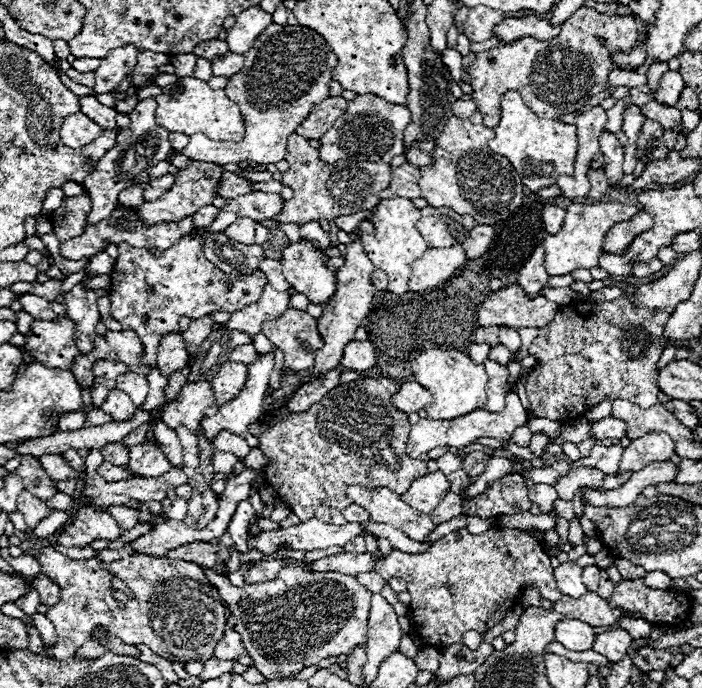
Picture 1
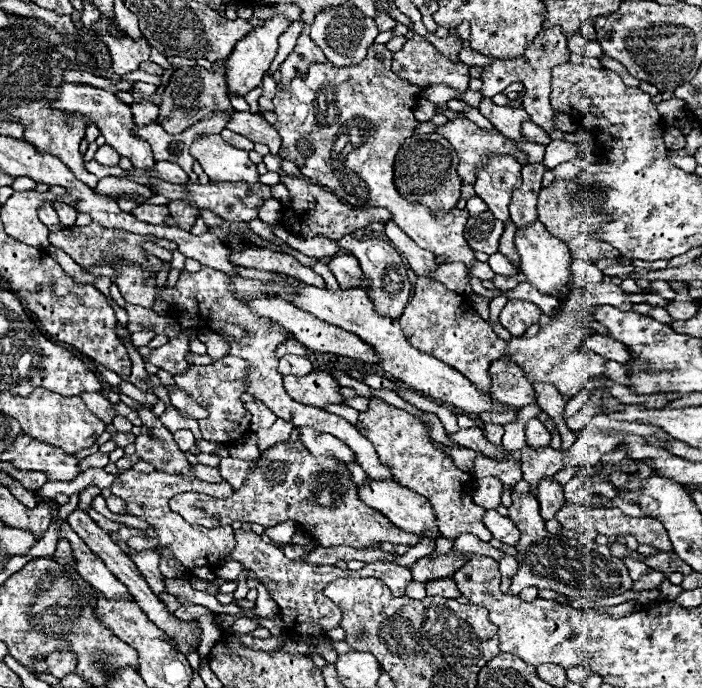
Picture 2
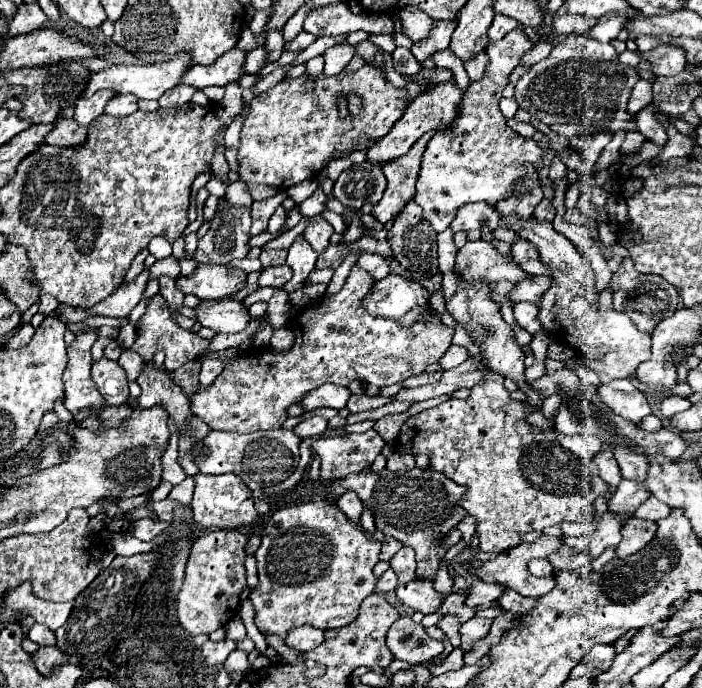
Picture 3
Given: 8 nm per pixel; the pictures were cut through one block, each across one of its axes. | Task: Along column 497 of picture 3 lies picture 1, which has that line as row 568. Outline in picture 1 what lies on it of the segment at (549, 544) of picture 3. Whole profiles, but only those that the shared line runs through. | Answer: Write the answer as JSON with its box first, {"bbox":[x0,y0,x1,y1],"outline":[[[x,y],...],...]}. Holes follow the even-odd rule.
{"bbox":[554,562,586,596],"outline":[[[564,562],[560,564],[556,570],[554,570],[554,576],[556,576],[556,584],[558,584],[558,590],[566,596],[582,596],[586,594],[586,586],[582,582],[582,568],[574,562]]]}

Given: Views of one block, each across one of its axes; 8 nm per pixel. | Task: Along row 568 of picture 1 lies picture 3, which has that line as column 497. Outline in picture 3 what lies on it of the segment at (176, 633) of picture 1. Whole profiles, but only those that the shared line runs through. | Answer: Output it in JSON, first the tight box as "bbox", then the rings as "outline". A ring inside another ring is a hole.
{"bbox":[416,26,544,232],"outline":[[[524,26],[514,28],[498,42],[490,42],[486,46],[490,58],[486,74],[466,88],[454,122],[438,130],[428,142],[416,184],[416,202],[422,206],[424,218],[436,232],[444,232],[450,226],[460,206],[470,202],[496,204],[512,194],[524,194],[526,186],[520,186],[520,182],[524,180],[526,164],[532,164],[536,172],[542,168],[544,152],[540,146],[532,138],[522,138],[512,132],[498,110],[502,90],[508,86],[512,70],[532,46],[534,42],[526,36]]]}

